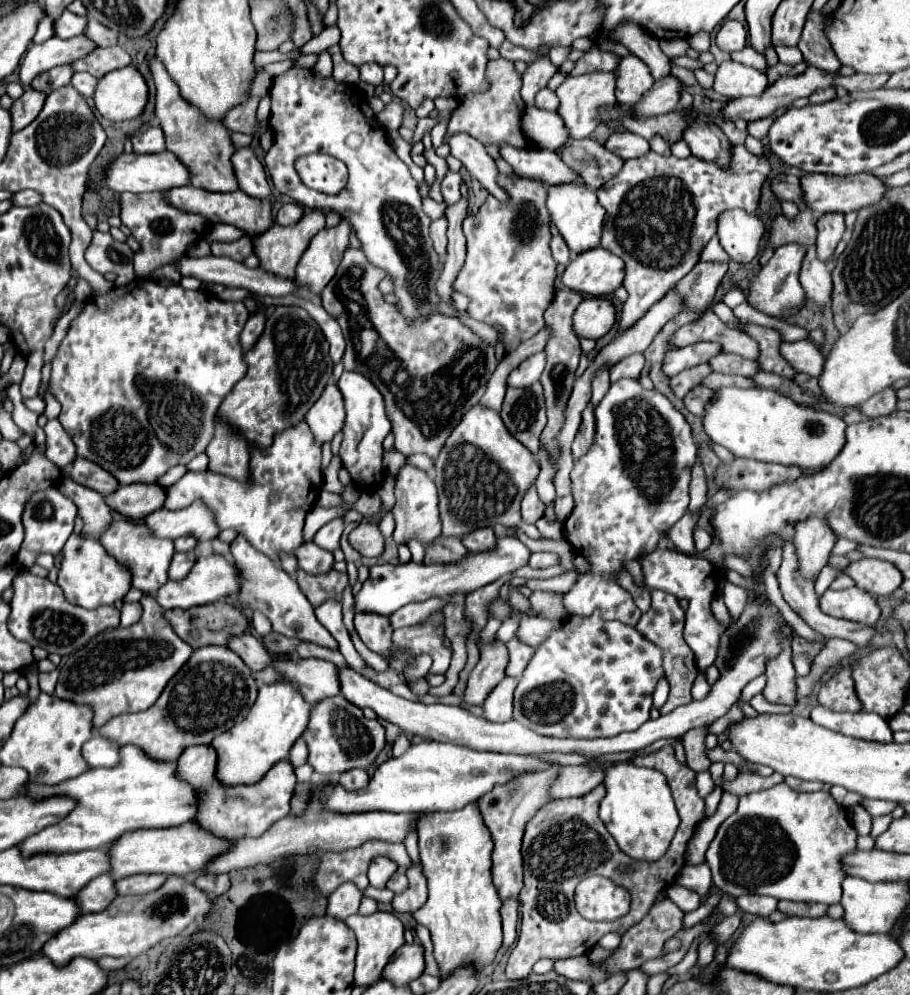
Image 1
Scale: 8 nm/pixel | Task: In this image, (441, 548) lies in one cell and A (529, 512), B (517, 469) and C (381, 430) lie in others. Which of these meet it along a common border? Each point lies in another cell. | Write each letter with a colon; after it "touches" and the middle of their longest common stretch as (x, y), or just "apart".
A: apart
B: touches (451, 536)
C: apart

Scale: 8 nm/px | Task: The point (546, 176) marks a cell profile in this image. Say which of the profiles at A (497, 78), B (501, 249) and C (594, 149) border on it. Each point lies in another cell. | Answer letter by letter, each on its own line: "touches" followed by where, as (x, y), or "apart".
A: touches (514, 146)
B: touches (531, 179)
C: touches (569, 166)

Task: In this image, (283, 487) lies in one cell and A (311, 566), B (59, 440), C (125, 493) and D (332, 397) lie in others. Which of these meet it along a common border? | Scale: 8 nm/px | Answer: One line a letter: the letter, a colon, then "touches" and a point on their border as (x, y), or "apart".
A: touches (298, 548)
B: apart
C: touches (166, 497)
D: touches (312, 432)

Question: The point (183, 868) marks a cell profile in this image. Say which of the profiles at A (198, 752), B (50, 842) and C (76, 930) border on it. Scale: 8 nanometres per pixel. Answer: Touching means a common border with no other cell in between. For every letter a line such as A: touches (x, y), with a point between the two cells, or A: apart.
A: touches (210, 832)
B: touches (150, 828)
C: touches (177, 875)

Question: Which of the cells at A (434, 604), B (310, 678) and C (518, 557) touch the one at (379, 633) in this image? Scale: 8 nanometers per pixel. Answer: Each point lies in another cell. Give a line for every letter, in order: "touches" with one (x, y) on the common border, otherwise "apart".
A: touches (390, 624)
B: apart
C: touches (373, 613)

